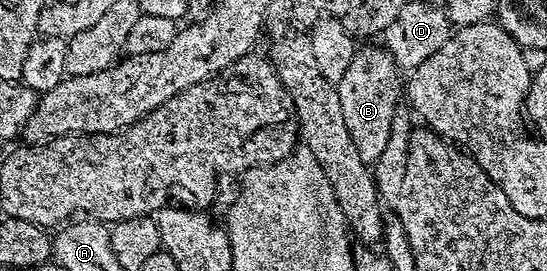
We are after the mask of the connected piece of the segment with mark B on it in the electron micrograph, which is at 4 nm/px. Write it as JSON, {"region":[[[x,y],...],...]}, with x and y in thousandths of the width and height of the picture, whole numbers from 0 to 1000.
{"region":[[[667,162],[654,173],[642,236],[634,244],[634,262],[627,273],[625,295],[614,306],[634,472],[660,583],[673,605],[687,601],[693,576],[700,568],[700,550],[707,546],[715,458],[720,443],[720,399],[728,391],[718,380],[718,354],[722,354],[718,332],[686,332],[686,317],[678,310],[678,280],[686,280],[689,236],[704,236],[704,221],[693,221],[693,214],[704,214],[700,207],[702,181],[689,162]]]}

